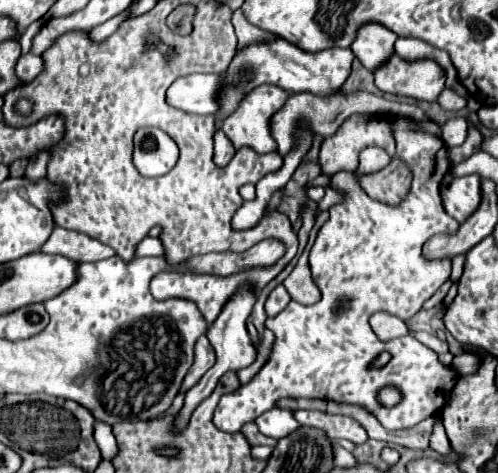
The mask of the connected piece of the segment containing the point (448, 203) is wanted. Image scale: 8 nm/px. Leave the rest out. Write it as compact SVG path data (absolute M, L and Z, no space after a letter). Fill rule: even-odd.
M470 174L464 178L452 180L450 186L442 190L442 200L444 200L446 212L458 222L464 222L480 206L480 200L482 200L480 176Z

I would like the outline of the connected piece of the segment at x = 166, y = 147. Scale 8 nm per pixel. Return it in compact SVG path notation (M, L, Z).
M142 128L136 132L132 162L142 176L164 176L174 168L176 160L178 146L166 132L160 132L158 128Z

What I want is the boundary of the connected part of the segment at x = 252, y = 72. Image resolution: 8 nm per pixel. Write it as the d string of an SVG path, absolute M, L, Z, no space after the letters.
M282 38L248 44L236 52L228 70L222 76L222 84L220 84L220 92L218 92L220 112L216 114L214 126L216 126L216 130L220 130L222 122L238 108L238 104L244 100L244 96L262 84L276 84L292 94L294 92L312 92L318 96L328 96L342 88L342 84L350 76L352 60L354 60L354 56L352 56L350 48L330 48L320 54L308 54L308 52L284 42Z

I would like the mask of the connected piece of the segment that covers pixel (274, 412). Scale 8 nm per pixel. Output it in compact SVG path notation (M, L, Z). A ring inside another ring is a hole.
M272 408L264 412L262 416L256 418L256 424L264 436L272 436L276 440L290 436L300 428L300 424L294 418L294 410L282 410L282 408Z

